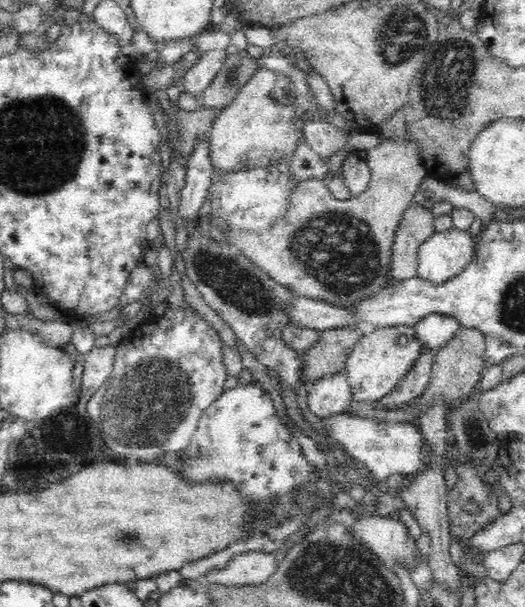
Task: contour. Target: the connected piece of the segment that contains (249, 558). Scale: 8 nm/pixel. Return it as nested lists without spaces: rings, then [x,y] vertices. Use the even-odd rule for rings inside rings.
[[[274,554],[240,555],[228,569],[215,571],[206,577],[206,582],[256,586],[268,581],[277,572],[280,564]]]

